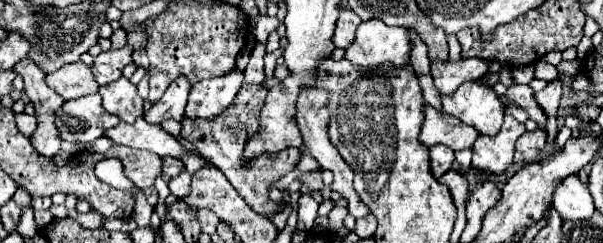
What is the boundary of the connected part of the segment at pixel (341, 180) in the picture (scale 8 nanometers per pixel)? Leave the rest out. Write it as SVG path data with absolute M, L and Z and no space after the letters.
M314 88L314 90L302 90L300 98L298 98L298 114L296 114L296 120L298 120L298 126L300 126L300 132L302 132L302 138L304 138L304 146L310 150L310 154L318 160L318 164L322 166L322 170L330 170L334 174L334 180L330 184L330 188L334 192L338 192L346 202L348 202L348 210L354 218L362 218L366 216L370 210L366 210L366 204L360 202L354 186L352 186L352 170L350 166L346 166L346 162L342 162L342 156L338 154L338 150L330 144L328 140L328 118L330 118L330 112L328 112L328 92L324 88Z

